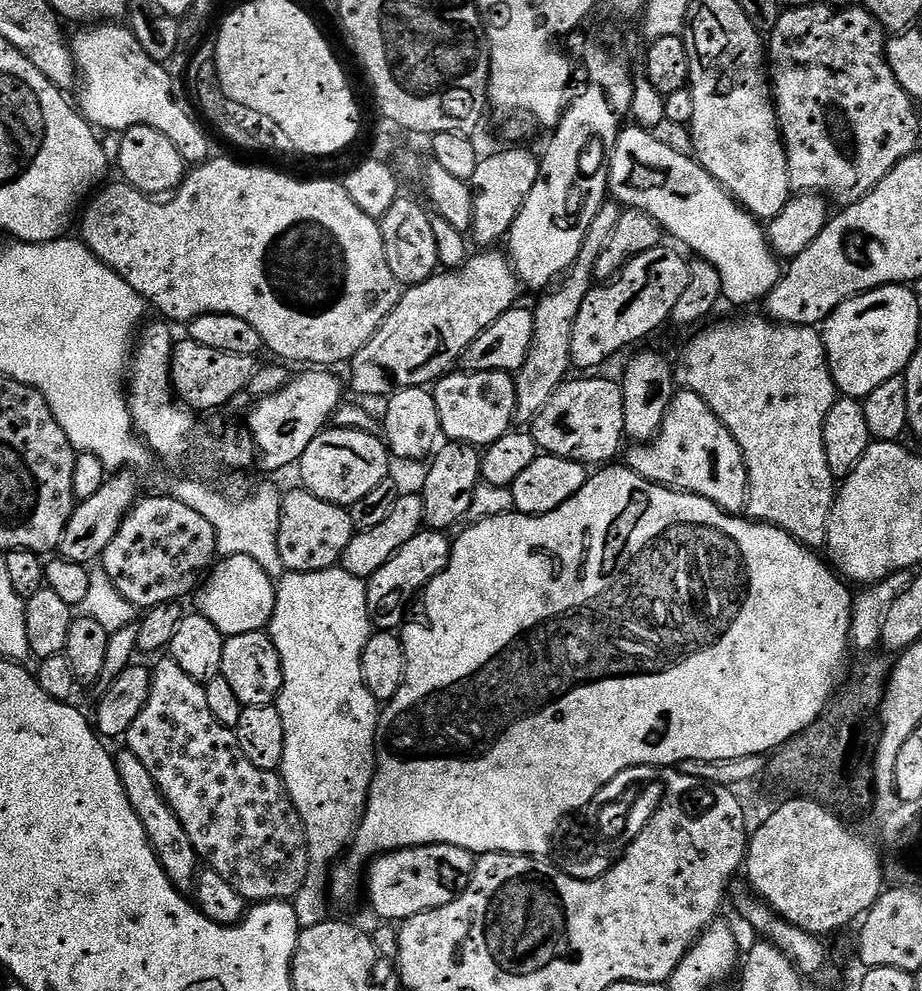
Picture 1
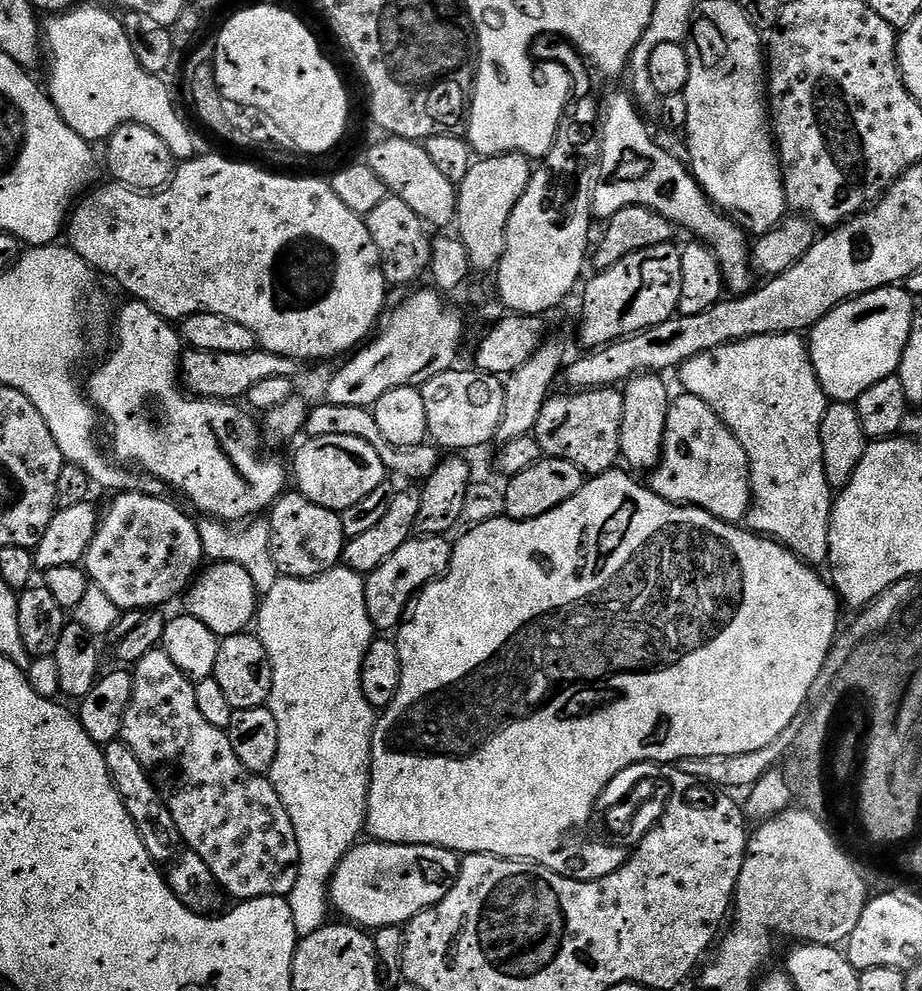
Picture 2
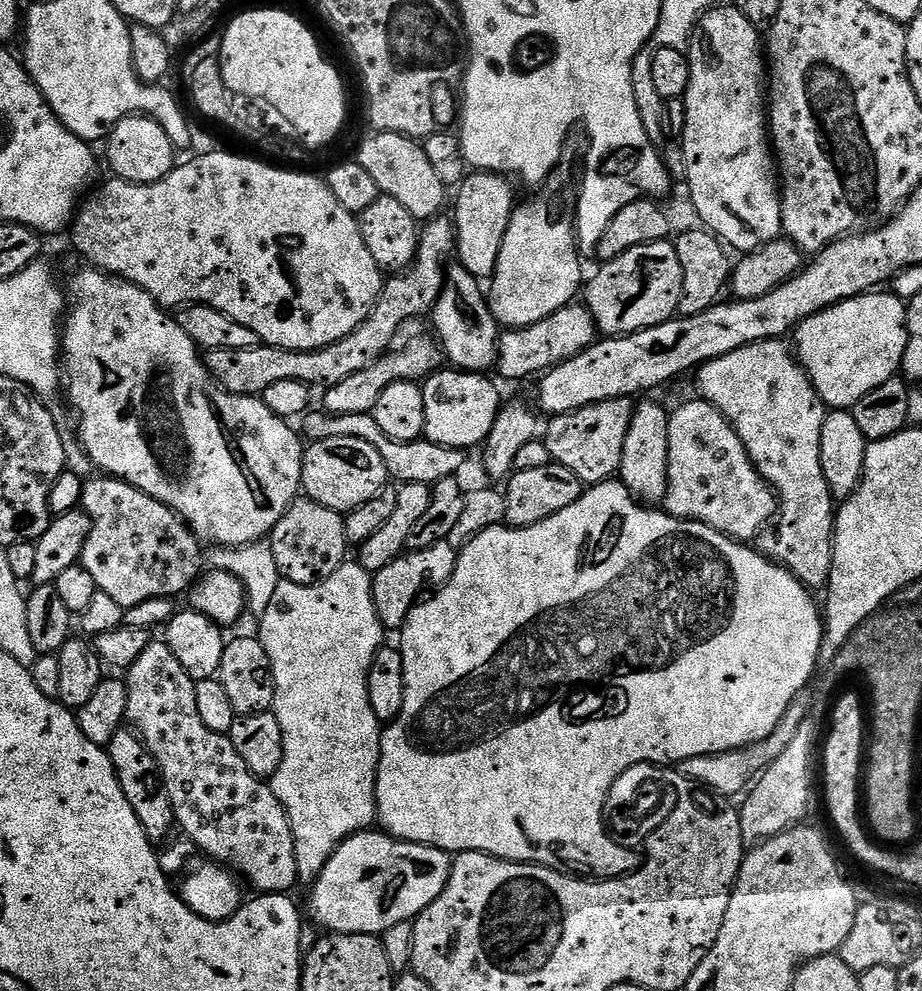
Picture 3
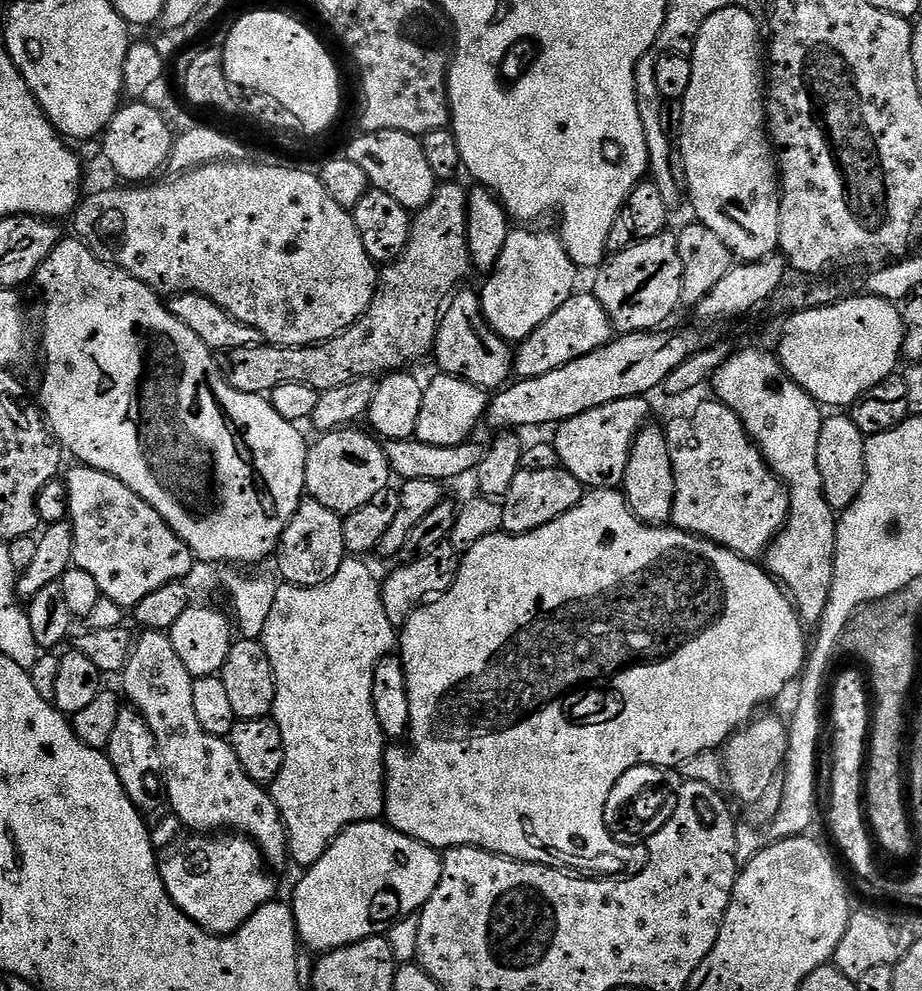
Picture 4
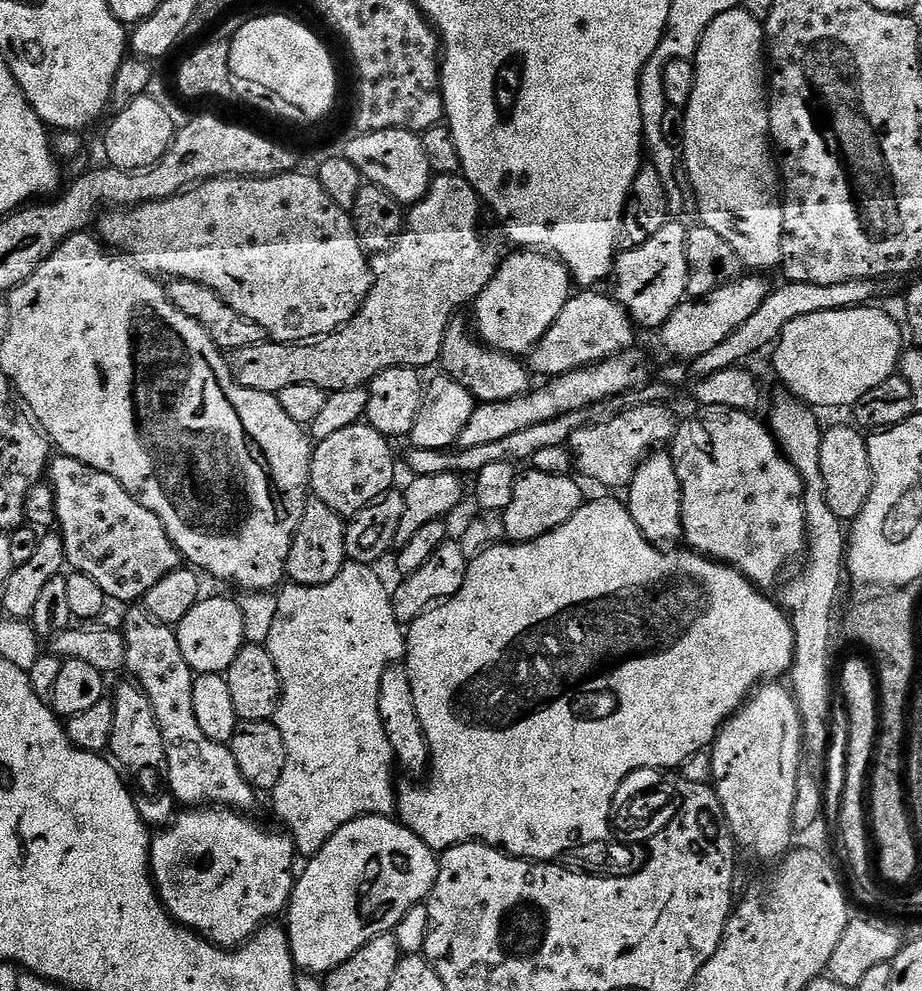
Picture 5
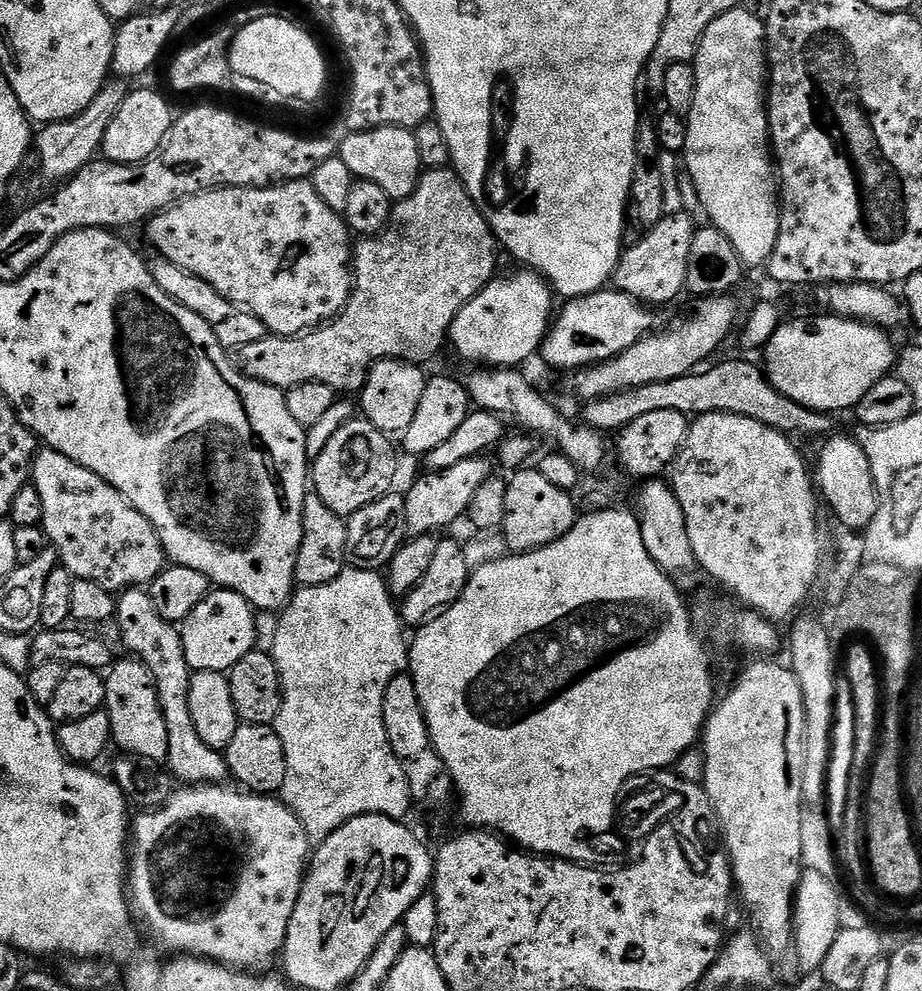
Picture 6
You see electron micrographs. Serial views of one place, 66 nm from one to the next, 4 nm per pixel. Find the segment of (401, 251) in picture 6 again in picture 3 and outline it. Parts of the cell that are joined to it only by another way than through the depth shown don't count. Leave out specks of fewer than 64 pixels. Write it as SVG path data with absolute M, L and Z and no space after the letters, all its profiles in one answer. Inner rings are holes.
M441 214L427 221L420 234L420 249L415 262L404 272L389 275L385 279L376 307L346 338L313 352L272 348L268 344L246 350L214 350L206 356L208 371L227 392L239 396L259 397L266 386L274 386L274 382L302 382L309 386L341 384L385 355L395 345L392 343L407 320L427 317L436 307L436 300L444 288L446 265L453 255L455 242L456 226L447 215Z

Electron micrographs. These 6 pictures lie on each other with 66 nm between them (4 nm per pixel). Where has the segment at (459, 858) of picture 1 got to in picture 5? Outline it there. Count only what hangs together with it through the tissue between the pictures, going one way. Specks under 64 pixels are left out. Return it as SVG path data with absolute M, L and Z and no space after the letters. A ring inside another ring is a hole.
M359 816L342 826L342 830L338 830L334 838L330 838L330 842L326 842L326 846L322 846L322 850L305 864L308 865L304 873L295 877L292 900L286 909L292 961L304 974L334 972L375 936L391 933L414 905L427 901L440 873L440 862L434 849L392 816Z

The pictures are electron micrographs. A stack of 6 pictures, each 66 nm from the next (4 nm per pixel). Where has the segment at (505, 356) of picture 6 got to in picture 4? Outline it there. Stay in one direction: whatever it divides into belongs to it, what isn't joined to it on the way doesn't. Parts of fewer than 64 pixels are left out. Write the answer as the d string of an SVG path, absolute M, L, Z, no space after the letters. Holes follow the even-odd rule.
M520 226L509 231L501 256L492 269L484 289L479 289L480 305L486 314L486 322L503 340L525 340L554 310L558 310L577 291L576 263L564 248L564 242L555 231L527 232Z

